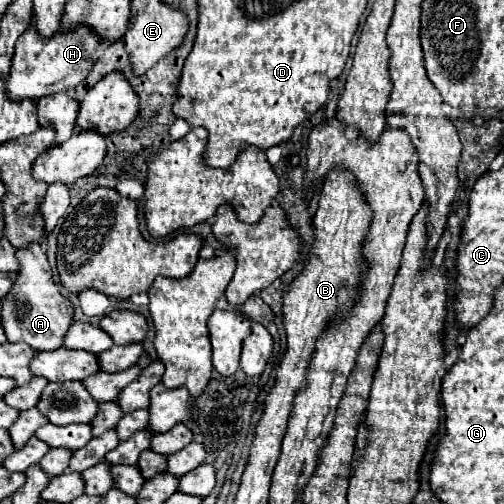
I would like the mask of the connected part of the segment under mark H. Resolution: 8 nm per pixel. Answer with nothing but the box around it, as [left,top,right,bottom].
[7,23,109,99]

